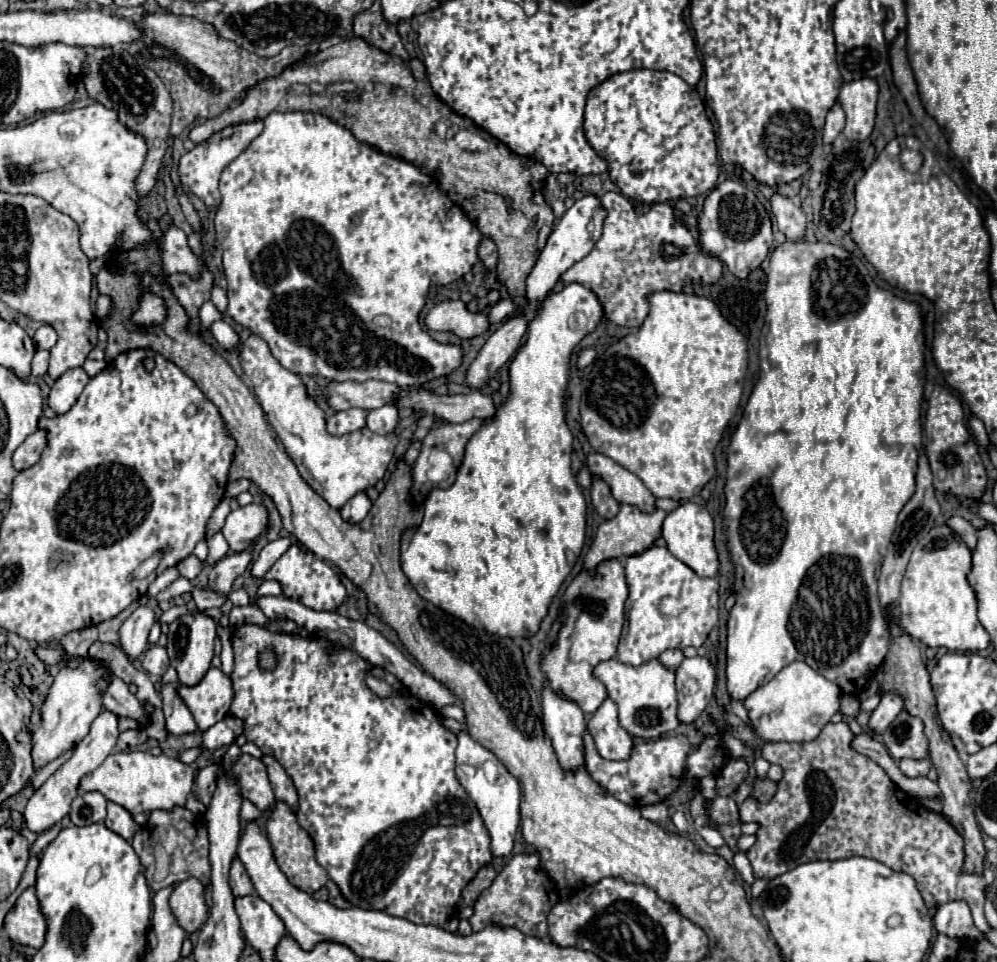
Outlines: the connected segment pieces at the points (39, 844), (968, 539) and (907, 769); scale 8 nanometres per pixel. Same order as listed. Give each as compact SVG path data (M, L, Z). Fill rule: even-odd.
M65 816L59 824L55 824L51 830L47 830L47 832L43 832L37 840L35 840L35 844L31 846L31 856L35 856L35 854L39 854L47 844L51 844L55 838L57 838L57 834L63 830L63 828L67 828L69 826L69 816Z
M953 516L953 518L949 518L947 526L951 526L951 528L963 538L963 542L965 542L971 550L977 548L979 536L977 536L977 528L975 528L971 522L967 522L967 520L961 518L961 516Z
M901 760L899 768L905 776L917 778L917 776L927 776L931 768L931 760Z

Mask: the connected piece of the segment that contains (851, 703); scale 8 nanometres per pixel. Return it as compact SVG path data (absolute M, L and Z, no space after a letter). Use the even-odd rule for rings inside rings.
M845 694L841 698L841 714L855 718L859 714L859 698L853 696L853 694Z

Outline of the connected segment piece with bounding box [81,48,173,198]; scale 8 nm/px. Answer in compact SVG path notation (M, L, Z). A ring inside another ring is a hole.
M97 48L87 54L83 68L81 68L83 84L93 102L103 104L105 108L113 108L117 112L119 122L147 142L147 156L143 162L143 168L135 180L135 190L139 198L147 198L155 186L157 172L161 168L161 158L167 150L167 138L169 138L169 124L171 124L171 112L173 102L171 94L167 92L161 78L151 70L149 66L137 64L137 60L127 50L113 50L113 48Z

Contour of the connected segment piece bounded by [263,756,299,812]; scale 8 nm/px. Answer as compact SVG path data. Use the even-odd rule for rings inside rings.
M265 756L263 762L267 766L267 774L269 774L275 798L285 802L293 812L297 812L297 808L299 808L297 806L297 792L295 792L295 786L291 784L291 778L285 774L283 766L277 760L271 760L269 756Z

